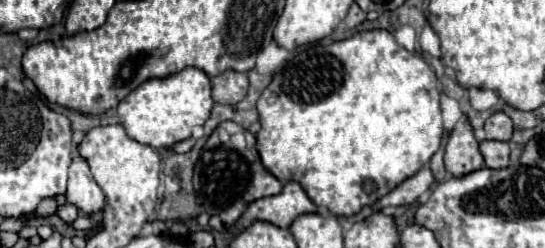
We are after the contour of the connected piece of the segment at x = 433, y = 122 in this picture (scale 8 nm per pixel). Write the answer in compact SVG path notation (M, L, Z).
M372 29L372 31L362 31L356 33L348 39L342 41L334 41L330 45L308 45L304 49L300 49L272 79L272 83L262 91L260 99L258 99L258 113L260 113L260 131L256 133L258 139L258 153L262 157L264 167L278 179L284 183L288 181L296 181L302 185L302 189L306 191L306 195L318 205L328 209L330 213L338 215L338 217L350 217L354 213L358 213L364 205L372 205L374 201L378 201L380 197L388 195L396 185L400 185L404 179L412 177L414 173L418 173L428 161L430 157L436 153L436 149L440 149L442 137L444 137L444 125L442 125L442 113L440 113L440 91L438 91L438 81L434 71L430 69L430 65L418 55L418 53L410 53L404 49L404 53L398 53L400 45L394 41L394 35L386 29Z

